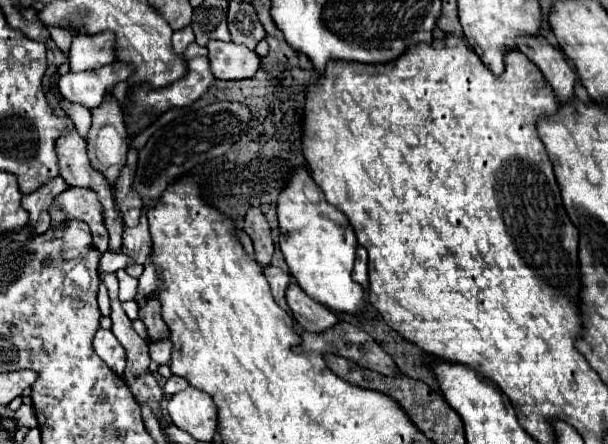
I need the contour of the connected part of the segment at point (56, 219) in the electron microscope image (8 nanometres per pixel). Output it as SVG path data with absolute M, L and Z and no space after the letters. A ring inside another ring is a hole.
M69 188L53 200L49 206L51 226L65 226L65 222L81 220L87 222L93 236L93 246L103 254L109 244L109 234L101 216L97 194L85 188Z

